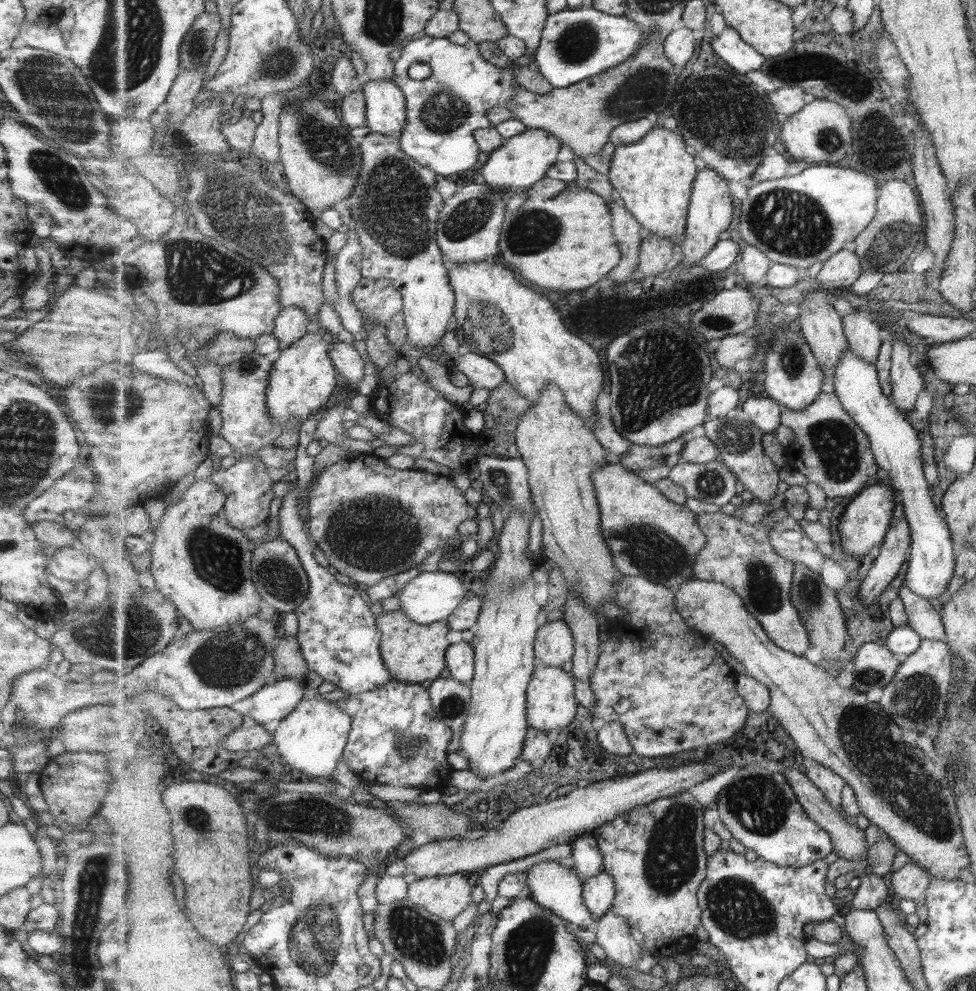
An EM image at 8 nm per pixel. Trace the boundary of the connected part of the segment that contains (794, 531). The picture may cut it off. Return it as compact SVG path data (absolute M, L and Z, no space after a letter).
M790 519L773 523L768 528L768 534L773 549L781 556L789 558L794 563L805 564L811 570L821 573L825 554L819 550L819 546L813 540L807 537L797 521Z

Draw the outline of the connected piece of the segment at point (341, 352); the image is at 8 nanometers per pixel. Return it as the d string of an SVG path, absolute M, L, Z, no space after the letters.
M333 336L333 348L329 350L329 358L335 363L339 373L346 376L348 383L357 386L365 378L365 364L361 354L355 350L353 344L341 342Z

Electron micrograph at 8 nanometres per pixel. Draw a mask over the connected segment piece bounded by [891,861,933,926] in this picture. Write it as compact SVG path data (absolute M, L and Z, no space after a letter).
M912 861L891 876L891 891L894 899L912 901L916 907L919 921L928 925L929 910L926 906L926 893L932 882L932 875L921 865Z

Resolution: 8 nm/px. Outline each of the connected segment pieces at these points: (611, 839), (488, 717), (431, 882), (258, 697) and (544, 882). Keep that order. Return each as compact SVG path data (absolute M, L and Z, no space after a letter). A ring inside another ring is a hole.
M687 790L685 793L635 807L593 832L604 856L606 872L616 883L616 898L612 910L629 920L631 928L638 929L644 935L645 948L657 958L657 962L676 954L689 953L697 944L697 930L702 926L698 893L701 883L708 876L708 856L704 847L708 821L703 819L703 812L704 805Z
M513 510L510 518L505 520L497 540L499 554L489 568L491 574L486 579L487 587L483 608L481 608L479 620L477 620L477 625L473 630L474 636L470 642L474 646L476 658L474 677L468 683L472 692L472 708L465 721L465 727L463 727L459 754L468 760L468 770L482 779L499 776L499 774L507 772L507 769L511 770L517 760L523 759L525 738L529 730L528 686L532 682L538 664L535 644L540 626L537 618L539 618L541 610L544 609L533 598L537 584L531 574L536 568L536 561L529 555L527 549L529 526L523 510Z
M466 874L411 879L408 899L443 920L455 920L473 903L473 890Z
M283 677L267 684L254 694L252 708L247 714L258 724L287 718L309 692L297 678Z
M541 862L526 872L527 887L531 898L540 906L555 912L572 926L594 930L596 921L584 902L584 880L579 876L575 866L561 865L559 862ZM577 873L577 876L575 875Z

